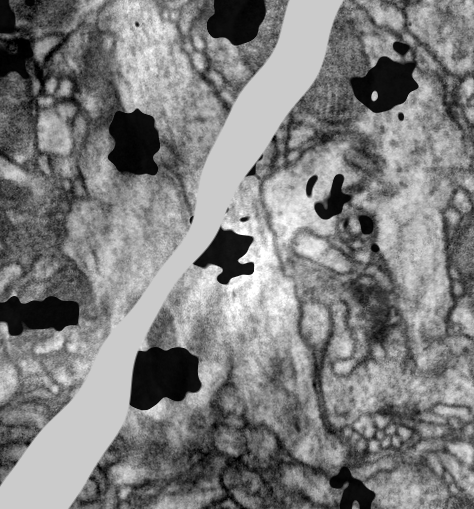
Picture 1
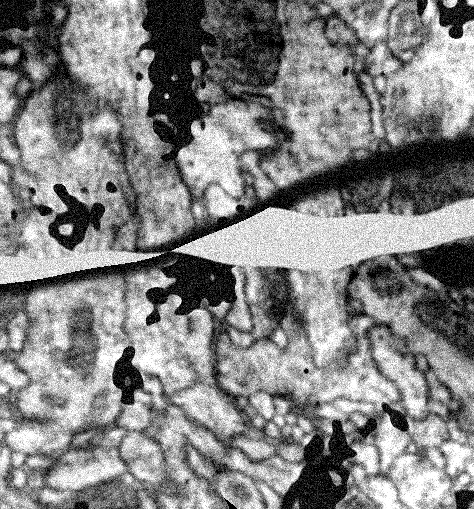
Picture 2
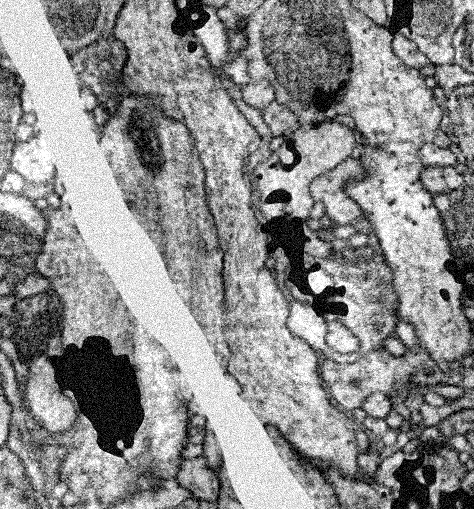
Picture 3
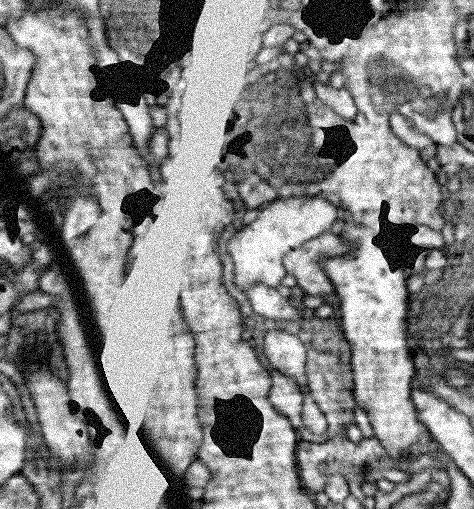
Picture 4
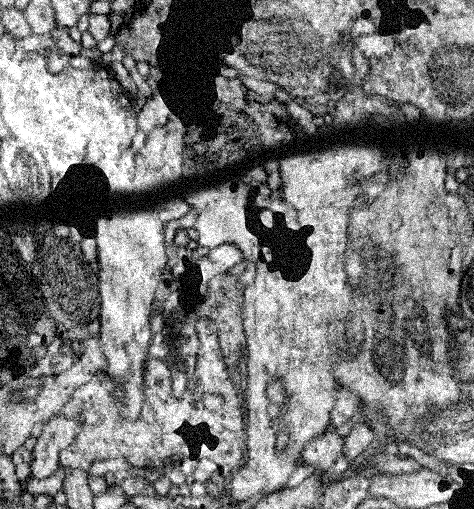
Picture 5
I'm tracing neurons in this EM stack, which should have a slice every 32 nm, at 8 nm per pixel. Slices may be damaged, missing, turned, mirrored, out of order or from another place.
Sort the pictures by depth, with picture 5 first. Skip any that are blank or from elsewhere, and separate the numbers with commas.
5, 1, 2, 3, 4

